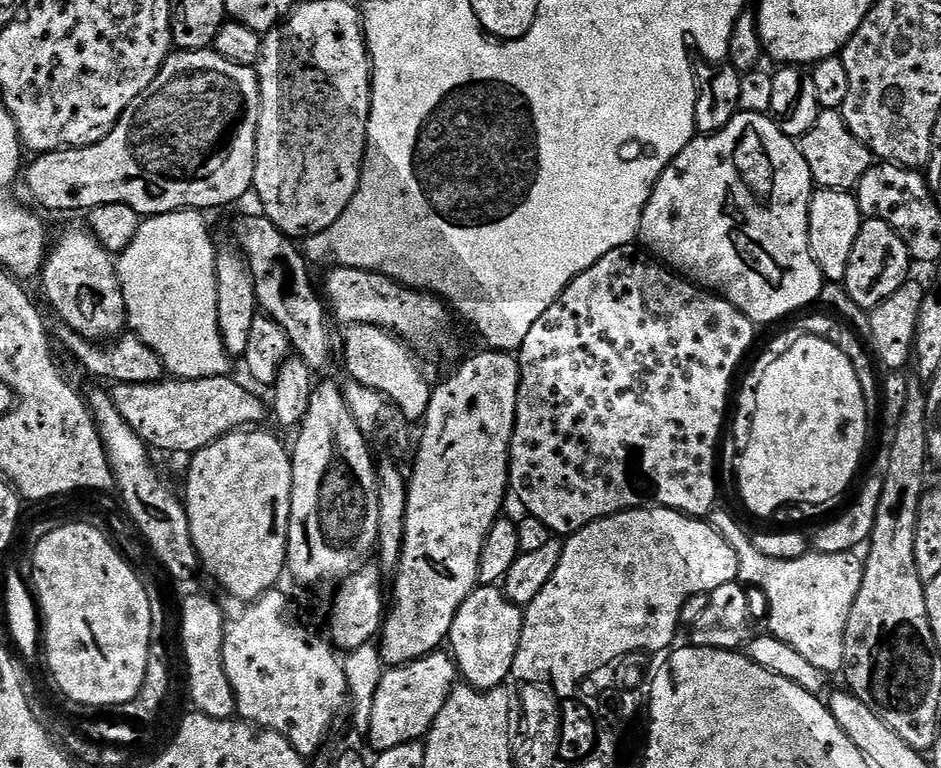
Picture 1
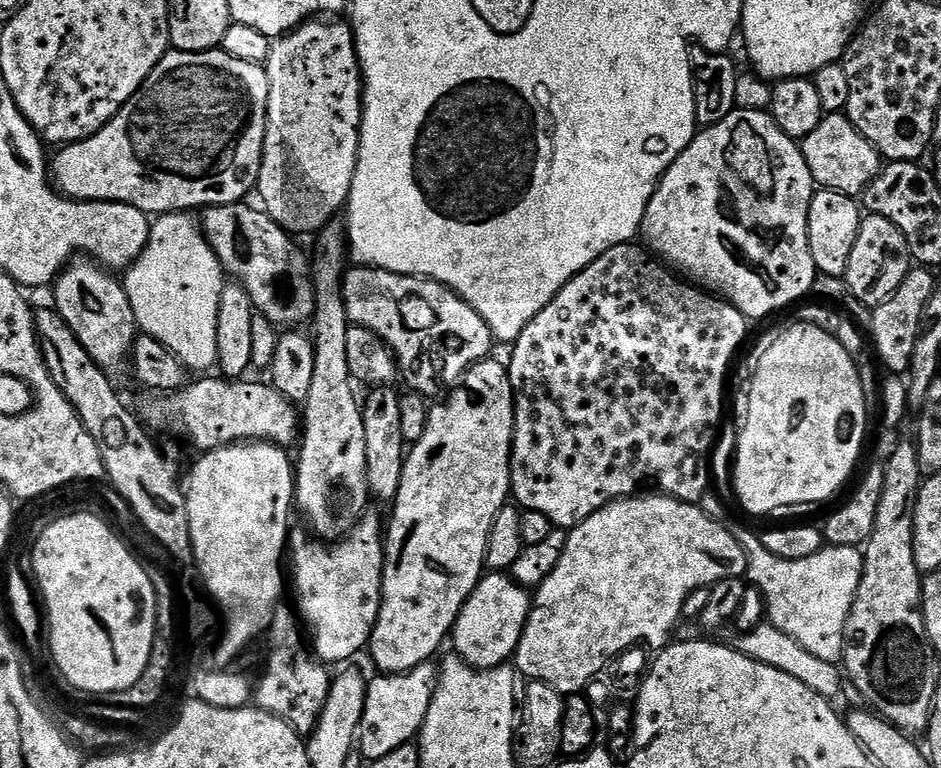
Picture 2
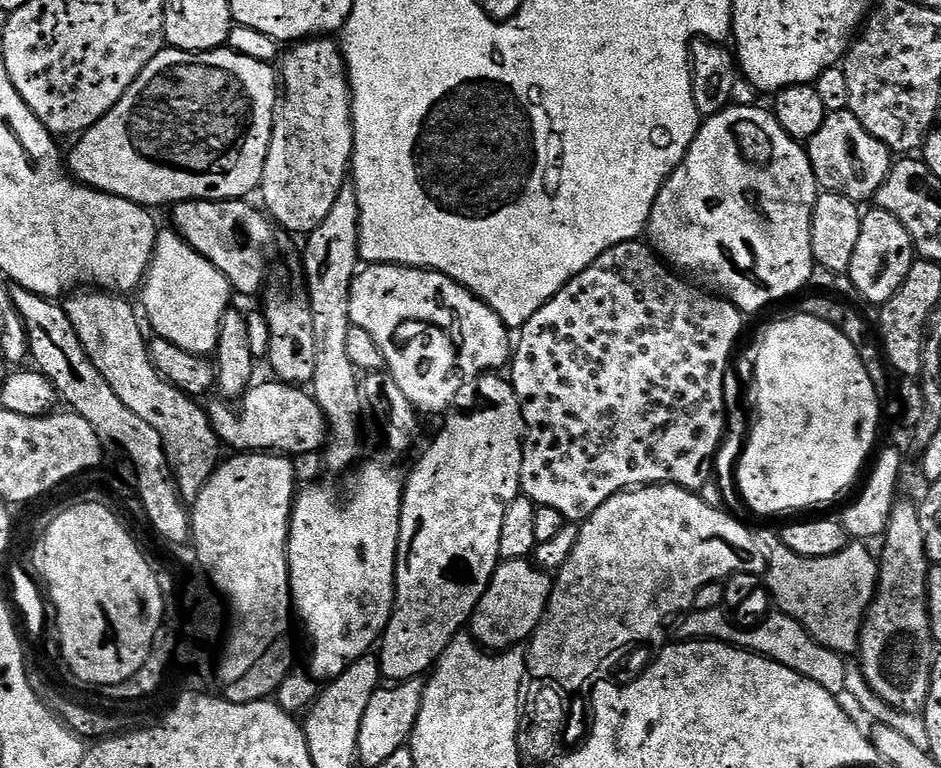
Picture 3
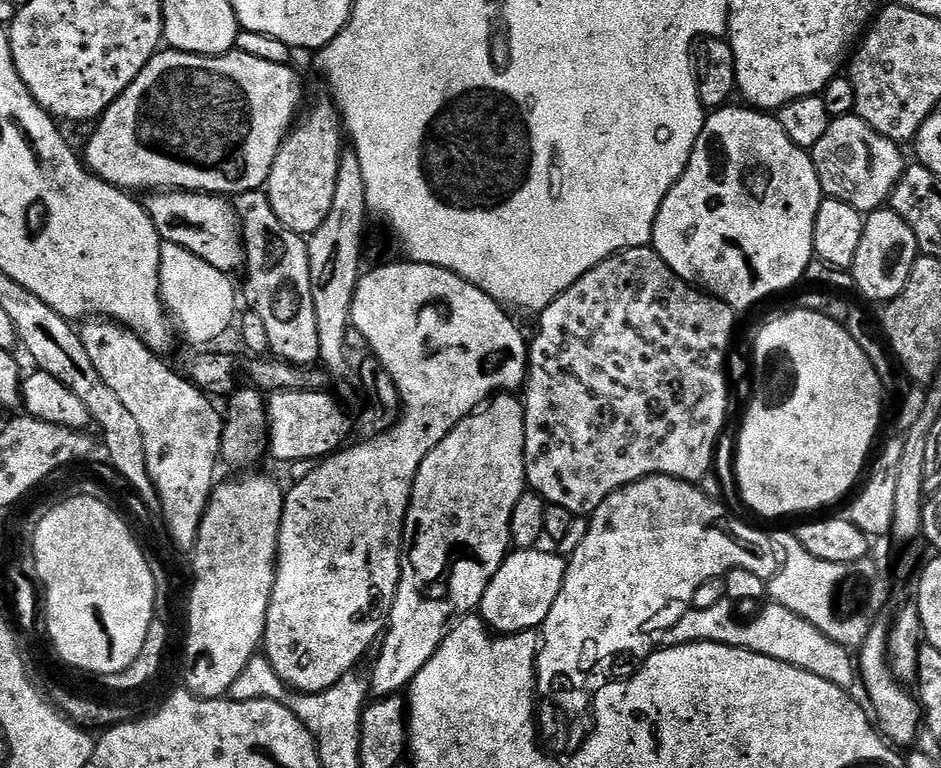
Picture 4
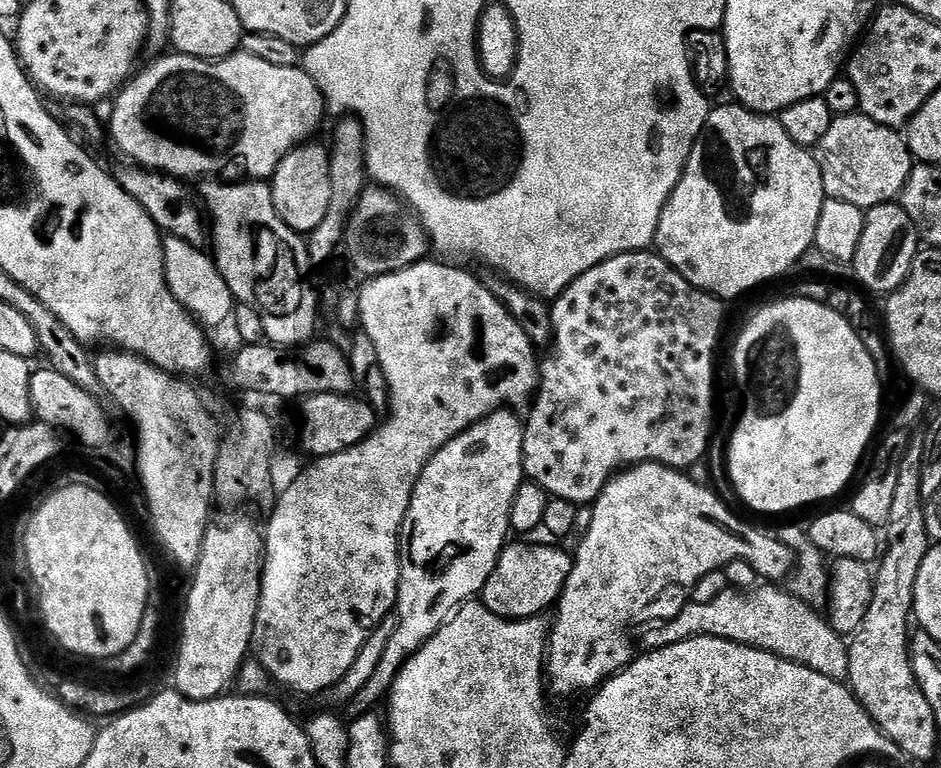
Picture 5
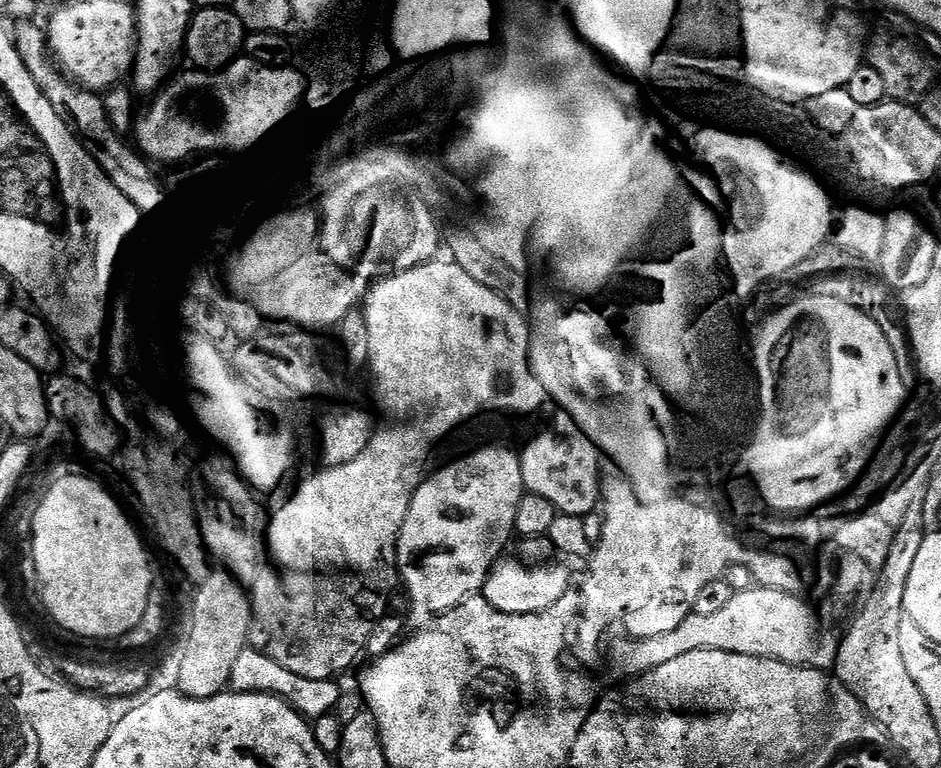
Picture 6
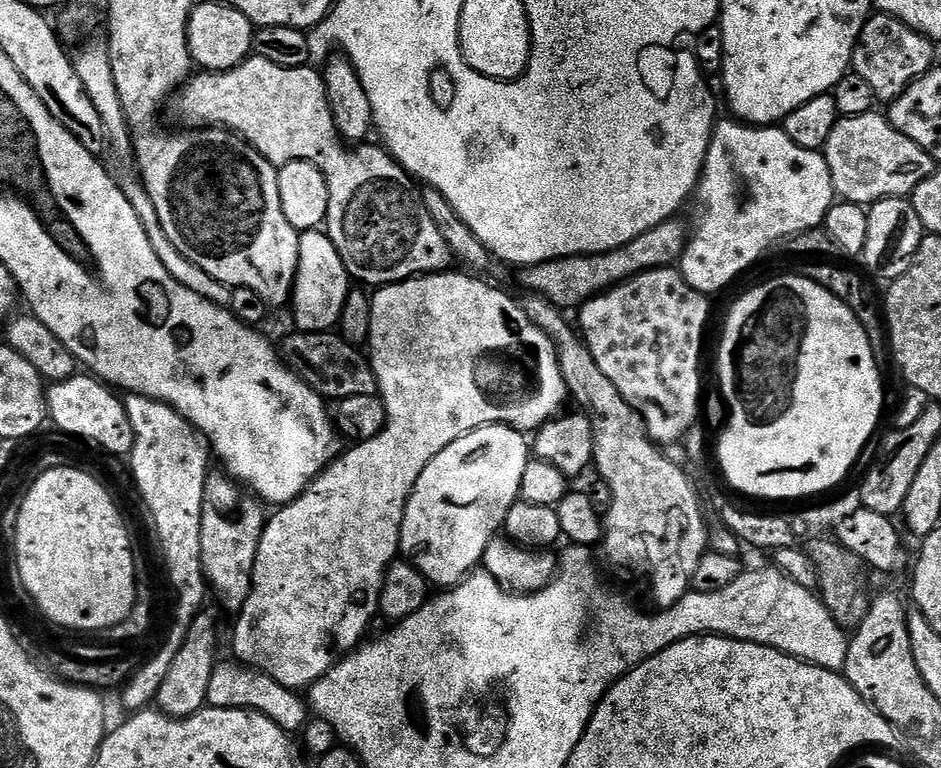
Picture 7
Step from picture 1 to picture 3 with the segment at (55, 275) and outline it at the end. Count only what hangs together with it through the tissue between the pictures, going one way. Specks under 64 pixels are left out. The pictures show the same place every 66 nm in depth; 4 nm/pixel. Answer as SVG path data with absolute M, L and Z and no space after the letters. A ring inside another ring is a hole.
M76 290L63 301L62 307L70 318L70 326L74 326L74 330L78 334L78 342L82 342L90 362L94 362L94 366L98 366L98 374L102 374L102 378L106 378L106 382L110 382L114 394L118 394L118 398L122 398L122 402L126 406L130 406L130 410L134 410L134 414L138 414L138 418L142 418L142 422L146 422L150 426L154 426L154 430L158 430L164 454L168 458L169 469L181 497L188 502L195 501L196 495L202 491L204 484L210 479L218 464L216 433L212 430L212 422L208 418L207 411L203 407L200 409L196 405L199 403L193 397L178 390L160 377L158 370L152 364L152 359L148 356L149 341L144 340L144 332L140 329L141 317L138 312L138 317L136 317L135 310L124 300L127 299L121 295L103 290Z

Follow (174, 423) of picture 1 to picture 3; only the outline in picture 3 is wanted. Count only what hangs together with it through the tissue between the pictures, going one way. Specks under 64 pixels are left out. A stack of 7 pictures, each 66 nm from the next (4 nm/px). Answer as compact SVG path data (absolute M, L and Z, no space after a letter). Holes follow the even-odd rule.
M268 378L265 384L253 383L235 406L228 402L219 403L213 408L207 409L208 418L212 422L212 430L216 433L217 441L221 445L229 444L230 447L236 448L232 450L240 454L262 452L265 454L283 454L289 458L308 456L311 452L318 451L317 453L319 453L325 447L330 435L328 419L324 416L322 406L318 406L316 397L312 395L311 391L295 384L285 384L275 378Z

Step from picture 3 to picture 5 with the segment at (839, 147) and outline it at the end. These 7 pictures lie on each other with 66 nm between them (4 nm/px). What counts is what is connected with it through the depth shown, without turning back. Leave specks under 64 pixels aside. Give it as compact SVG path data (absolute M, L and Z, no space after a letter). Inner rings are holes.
M863 114L835 117L830 130L826 130L826 134L822 134L822 138L816 143L814 155L822 174L825 197L861 206L895 201L906 186L906 178L910 178L914 167L914 157L908 151L907 139L897 129L882 126Z

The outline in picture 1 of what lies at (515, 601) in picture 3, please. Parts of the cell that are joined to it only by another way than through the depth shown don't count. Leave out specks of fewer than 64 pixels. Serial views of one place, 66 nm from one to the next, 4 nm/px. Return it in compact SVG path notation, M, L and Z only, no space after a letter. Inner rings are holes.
M477 586L466 602L454 614L454 622L448 631L447 643L452 644L450 655L456 661L463 683L480 692L501 687L504 679L512 676L514 654L518 654L518 642L522 638L524 608L510 602L496 586Z

